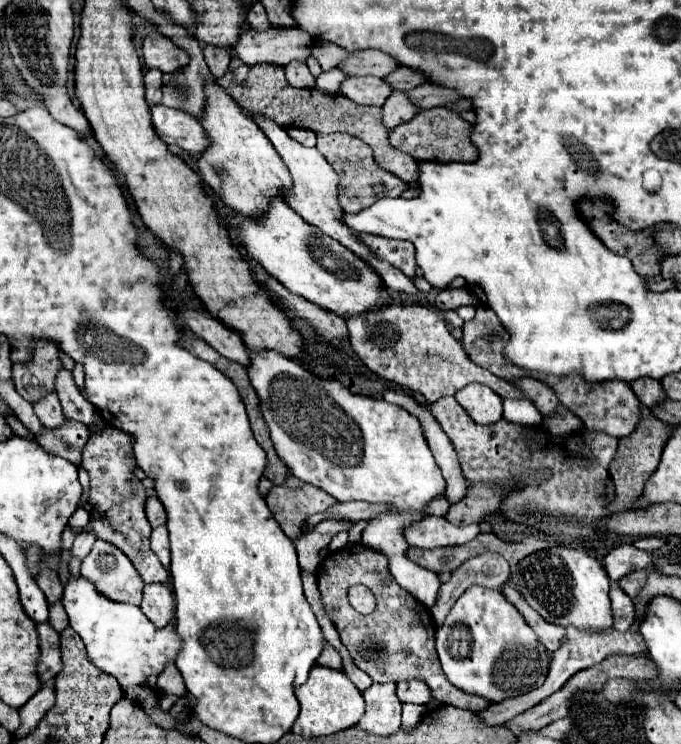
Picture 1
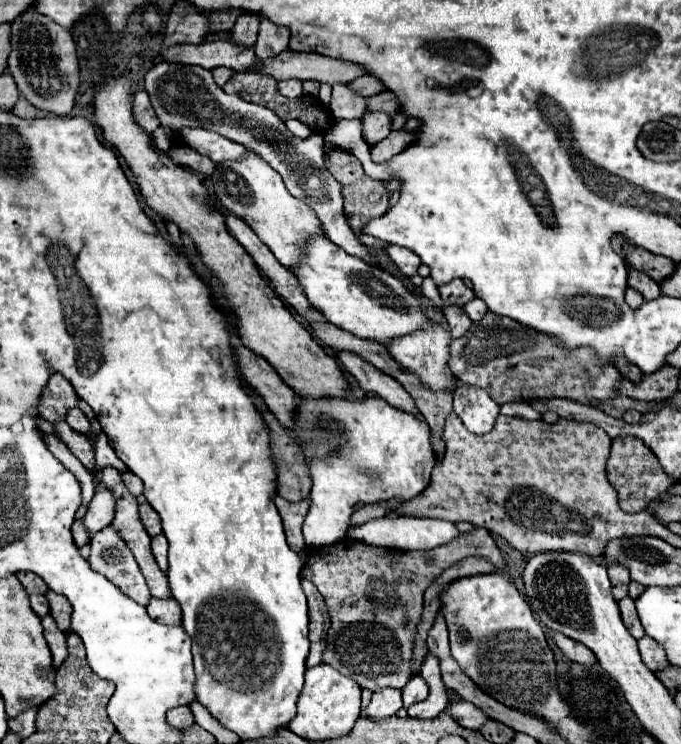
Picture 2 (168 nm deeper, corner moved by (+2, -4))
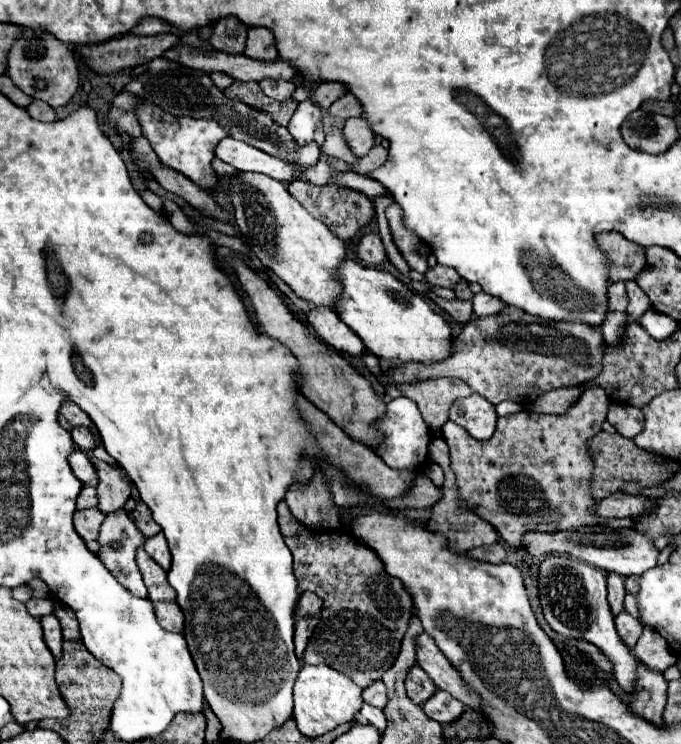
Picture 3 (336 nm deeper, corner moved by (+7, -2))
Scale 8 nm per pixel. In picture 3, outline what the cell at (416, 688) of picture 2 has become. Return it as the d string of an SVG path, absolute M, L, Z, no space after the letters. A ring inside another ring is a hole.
M414 665L406 677L406 693L410 701L414 701L416 705L424 705L436 693L436 685L418 665Z

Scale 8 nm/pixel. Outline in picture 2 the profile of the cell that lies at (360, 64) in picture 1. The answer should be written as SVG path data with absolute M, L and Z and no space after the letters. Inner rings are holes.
M289 49L283 51L281 55L275 55L273 59L267 59L259 67L255 67L255 71L269 75L275 81L299 79L299 81L319 81L329 85L349 83L365 73L363 67L347 61L337 61L317 53L295 53Z

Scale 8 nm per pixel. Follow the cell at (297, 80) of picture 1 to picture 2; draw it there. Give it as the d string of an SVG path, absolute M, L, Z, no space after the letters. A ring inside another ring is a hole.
M287 79L287 81L279 81L277 89L283 97L289 97L289 99L295 99L295 97L301 97L303 95L303 89L301 89L301 81L297 79Z

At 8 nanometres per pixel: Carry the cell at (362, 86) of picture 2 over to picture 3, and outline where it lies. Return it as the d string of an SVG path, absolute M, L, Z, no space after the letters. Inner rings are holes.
M320 83L320 85L314 89L312 99L314 99L320 107L328 109L336 99L340 99L340 97L346 95L346 93L348 93L348 89L346 89L342 83Z

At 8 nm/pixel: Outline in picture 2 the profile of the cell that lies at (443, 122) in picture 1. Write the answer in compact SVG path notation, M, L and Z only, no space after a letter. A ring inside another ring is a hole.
M391 131L391 135L387 139L383 139L381 143L371 147L371 159L375 163L385 163L391 157L395 157L397 153L401 153L405 147L409 147L413 141L417 139L417 133L411 131Z

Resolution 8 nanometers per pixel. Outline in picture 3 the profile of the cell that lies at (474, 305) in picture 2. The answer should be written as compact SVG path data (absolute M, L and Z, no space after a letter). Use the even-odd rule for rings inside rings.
M476 293L472 297L472 307L474 307L474 317L484 317L504 309L504 303L496 301L496 297L488 297L486 293Z

